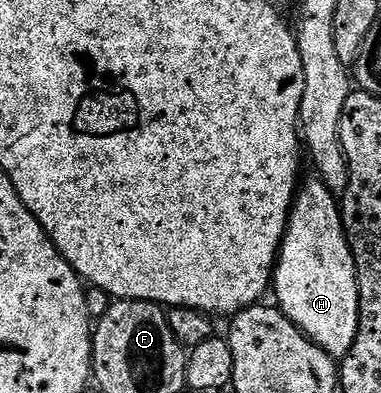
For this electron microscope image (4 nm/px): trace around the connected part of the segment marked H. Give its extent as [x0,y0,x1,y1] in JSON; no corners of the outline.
[273,178,359,358]

